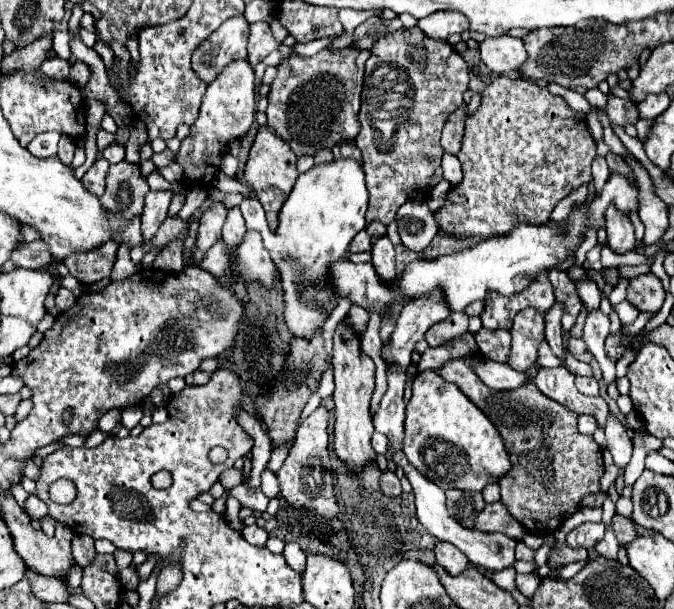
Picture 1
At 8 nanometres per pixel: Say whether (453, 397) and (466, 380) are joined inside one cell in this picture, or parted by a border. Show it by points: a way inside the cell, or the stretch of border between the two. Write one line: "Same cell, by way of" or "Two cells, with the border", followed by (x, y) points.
Two cells, with the border (435, 370), (443, 380), (456, 384), (457, 388), (491, 420), (495, 428), (501, 433), (509, 455)

